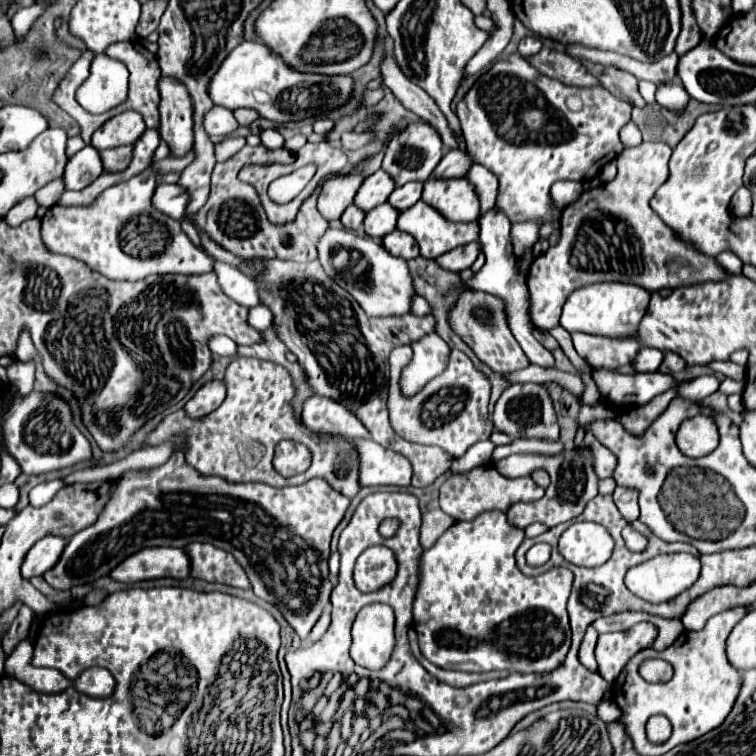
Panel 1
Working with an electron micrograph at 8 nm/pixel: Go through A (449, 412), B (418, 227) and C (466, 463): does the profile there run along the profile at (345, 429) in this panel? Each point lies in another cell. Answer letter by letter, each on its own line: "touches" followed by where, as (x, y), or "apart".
A: apart
B: apart
C: apart

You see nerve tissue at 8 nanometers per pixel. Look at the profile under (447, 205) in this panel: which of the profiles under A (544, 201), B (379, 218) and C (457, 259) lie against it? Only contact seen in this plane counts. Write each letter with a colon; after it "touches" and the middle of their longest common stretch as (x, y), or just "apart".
A: apart
B: apart
C: apart

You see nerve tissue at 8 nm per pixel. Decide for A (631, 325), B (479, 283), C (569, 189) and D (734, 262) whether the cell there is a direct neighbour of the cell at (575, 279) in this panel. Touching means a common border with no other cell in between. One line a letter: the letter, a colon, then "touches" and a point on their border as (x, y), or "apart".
A: touches (600, 282)
B: touches (529, 301)
C: touches (573, 201)
D: touches (721, 266)

